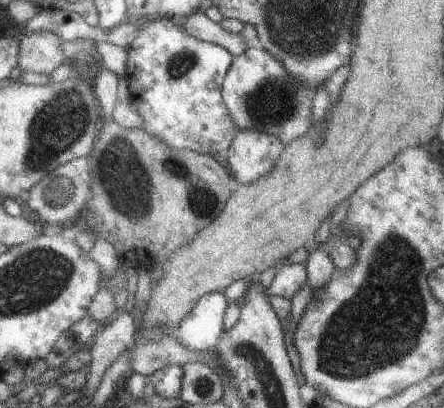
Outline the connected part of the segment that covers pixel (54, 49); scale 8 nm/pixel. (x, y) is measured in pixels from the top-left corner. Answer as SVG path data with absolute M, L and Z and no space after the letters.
M35 32L20 38L20 54L16 67L22 72L50 75L59 65L67 62L57 35Z

